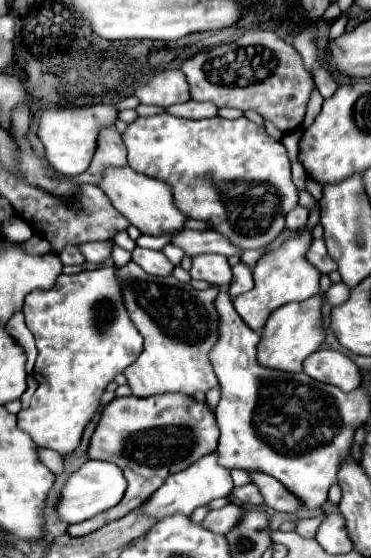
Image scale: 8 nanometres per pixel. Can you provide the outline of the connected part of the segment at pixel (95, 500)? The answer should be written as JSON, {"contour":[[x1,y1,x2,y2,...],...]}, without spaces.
{"contour":[[89,460,75,474,71,474,71,478,67,480,67,484,61,492,59,516,69,524,89,520,95,514,105,512,107,508,113,508,117,502,121,502,125,490,127,490,127,480,125,480,125,476,117,464,101,462,101,460]]}

